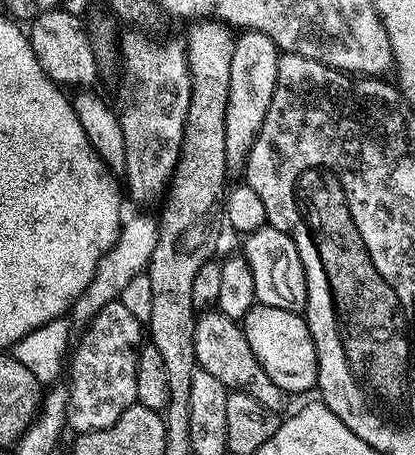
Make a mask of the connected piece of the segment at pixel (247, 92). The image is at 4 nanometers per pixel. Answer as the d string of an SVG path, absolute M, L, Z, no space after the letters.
M245 31L236 38L235 55L231 57L231 91L227 95L226 178L244 178L249 152L261 134L271 95L275 95L278 56L277 45L267 35Z

